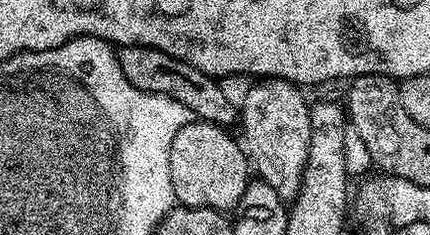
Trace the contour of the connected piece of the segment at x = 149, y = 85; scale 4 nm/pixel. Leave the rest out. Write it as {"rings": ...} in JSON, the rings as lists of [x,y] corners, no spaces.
{"rings":[[[121,46],[118,47],[117,53],[119,55],[119,63],[121,64],[121,72],[125,72],[125,80],[129,80],[131,86],[141,88],[150,94],[169,96],[173,100],[177,100],[177,104],[185,104],[185,108],[189,108],[192,116],[200,122],[212,122],[215,126],[231,128],[234,122],[236,125],[240,121],[240,107],[236,103],[231,102],[229,96],[224,96],[221,93],[221,88],[216,79],[211,78],[197,68],[193,68],[193,64],[185,64],[185,60],[177,60],[173,56],[169,56],[152,46]]]}

